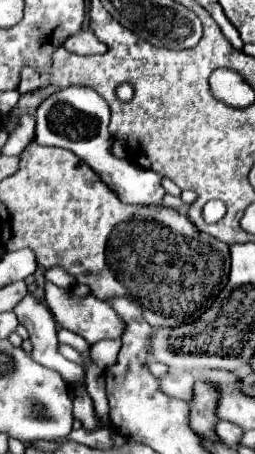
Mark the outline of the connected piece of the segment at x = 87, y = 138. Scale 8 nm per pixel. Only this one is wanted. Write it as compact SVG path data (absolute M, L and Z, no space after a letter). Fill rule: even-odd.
M70 86L64 88L50 98L46 98L36 112L36 142L42 146L60 146L76 156L94 170L126 204L162 204L166 190L162 186L162 176L150 170L144 170L136 164L124 162L116 158L110 151L110 106L104 98L86 86Z

